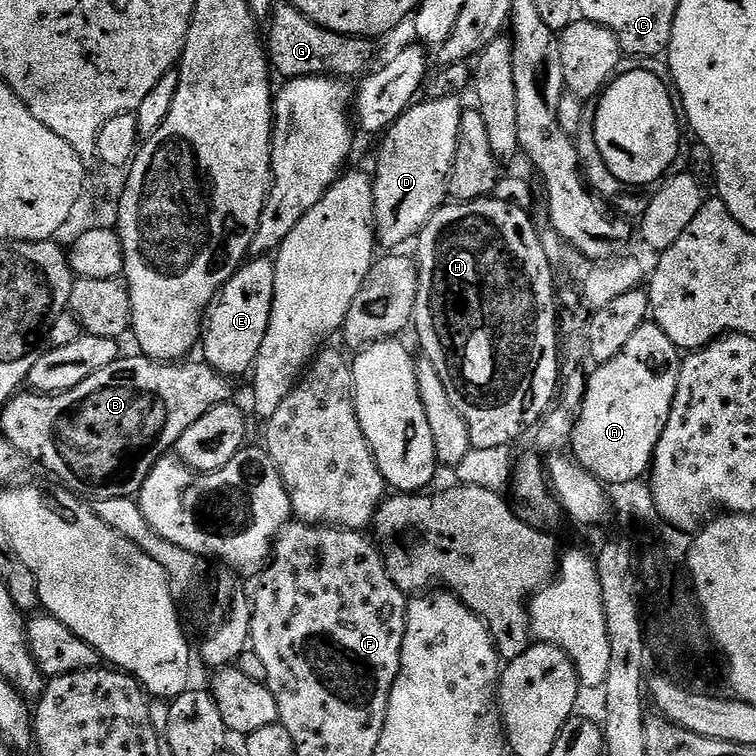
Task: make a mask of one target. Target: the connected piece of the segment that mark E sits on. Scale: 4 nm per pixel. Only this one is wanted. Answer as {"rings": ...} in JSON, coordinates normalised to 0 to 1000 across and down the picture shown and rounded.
{"rings":[[[329,343],[296,374],[274,414],[267,434],[267,475],[299,499],[327,499],[337,488],[347,447],[352,447],[352,431],[357,431],[364,361],[365,351],[358,343]]]}

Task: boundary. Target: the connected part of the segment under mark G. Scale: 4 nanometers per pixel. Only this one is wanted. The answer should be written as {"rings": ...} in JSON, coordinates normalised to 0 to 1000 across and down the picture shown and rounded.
{"rings":[[[366,3],[352,36],[352,67],[358,89],[376,99],[377,107],[397,101],[438,101],[440,103],[480,102],[488,94],[493,54],[474,48],[454,48],[417,32],[401,21],[384,3]]]}

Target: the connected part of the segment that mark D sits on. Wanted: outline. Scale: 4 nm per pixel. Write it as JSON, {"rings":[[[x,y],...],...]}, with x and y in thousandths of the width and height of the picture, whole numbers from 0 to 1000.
{"rings":[[[591,127],[583,132],[557,131],[533,144],[517,169],[507,176],[508,192],[504,193],[503,208],[497,212],[492,250],[497,269],[497,315],[507,327],[508,323],[513,327],[509,329],[528,329],[524,328],[528,323],[554,313],[567,288],[589,269],[593,259],[593,237],[601,220],[601,204],[608,187],[611,151],[616,147],[615,139],[608,139],[608,135],[602,127]]]}

